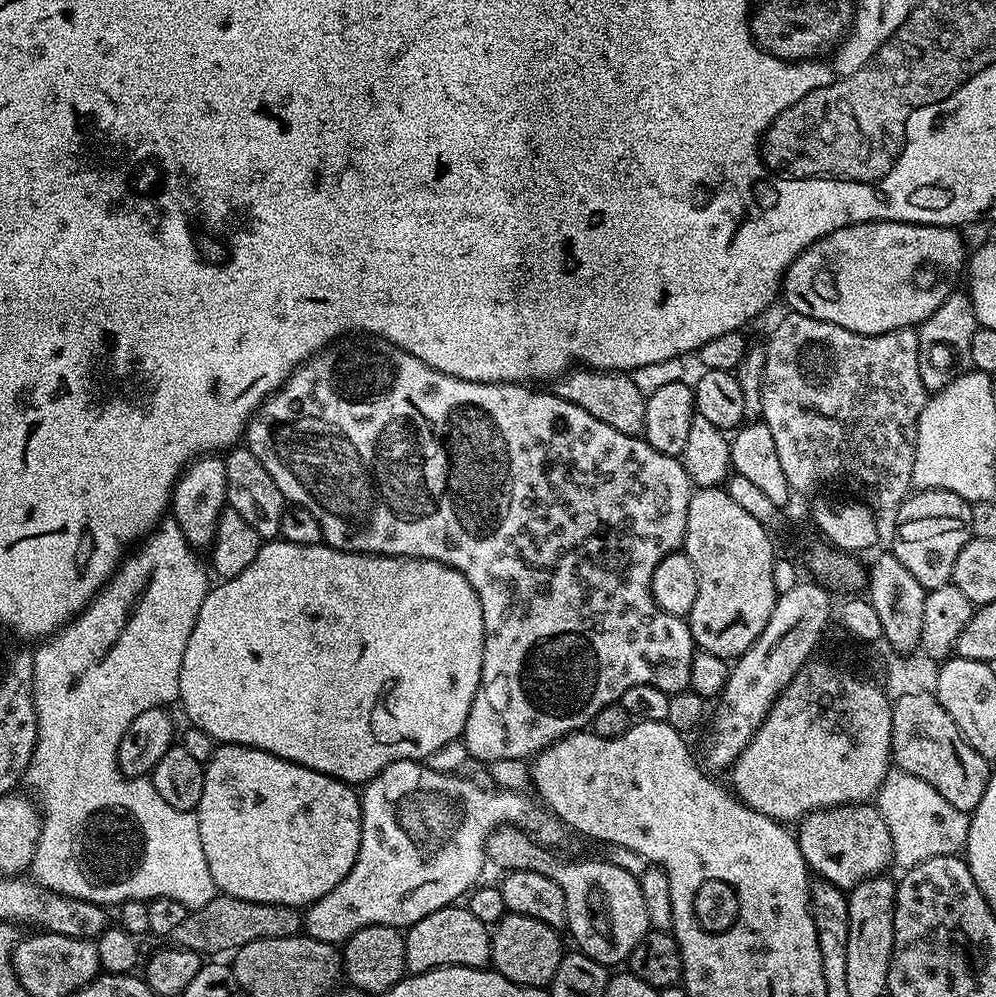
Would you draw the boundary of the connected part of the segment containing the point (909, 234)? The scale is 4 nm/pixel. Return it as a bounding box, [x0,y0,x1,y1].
[782,220,965,336]

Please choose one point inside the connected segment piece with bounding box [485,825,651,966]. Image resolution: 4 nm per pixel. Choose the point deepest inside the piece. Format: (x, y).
(606, 913)

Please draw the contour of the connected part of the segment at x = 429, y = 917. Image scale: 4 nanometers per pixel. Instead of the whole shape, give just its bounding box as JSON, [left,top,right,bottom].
[403,906,492,973]

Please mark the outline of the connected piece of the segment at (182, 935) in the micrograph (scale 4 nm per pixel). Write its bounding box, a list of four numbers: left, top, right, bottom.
[170,894,302,958]

